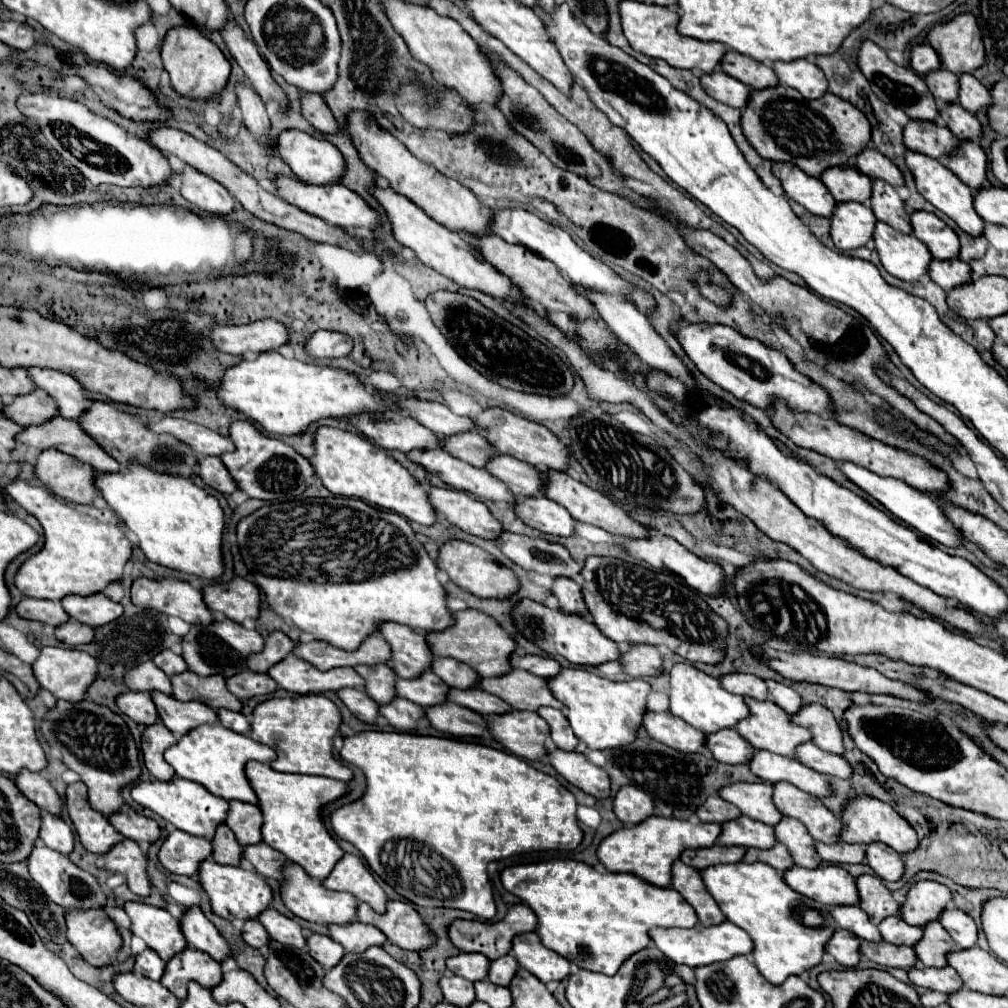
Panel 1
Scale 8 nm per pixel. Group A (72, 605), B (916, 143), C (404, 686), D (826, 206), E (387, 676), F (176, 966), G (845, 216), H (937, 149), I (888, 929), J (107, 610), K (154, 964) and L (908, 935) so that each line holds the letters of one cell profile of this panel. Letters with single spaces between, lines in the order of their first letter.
A J
B H
C
D
E
F
G
I L
K

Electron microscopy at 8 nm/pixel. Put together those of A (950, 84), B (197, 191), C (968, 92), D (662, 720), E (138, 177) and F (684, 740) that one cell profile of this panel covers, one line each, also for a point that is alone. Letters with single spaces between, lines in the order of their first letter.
A
B
C
D F
E

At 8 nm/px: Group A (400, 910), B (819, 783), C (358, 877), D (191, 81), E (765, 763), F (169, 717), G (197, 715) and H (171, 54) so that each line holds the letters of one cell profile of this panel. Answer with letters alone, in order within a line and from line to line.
A
B E
C
D H
F G

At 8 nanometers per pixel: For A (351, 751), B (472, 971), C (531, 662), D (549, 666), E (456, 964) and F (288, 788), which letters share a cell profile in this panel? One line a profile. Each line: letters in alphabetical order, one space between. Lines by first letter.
A
B E
C D
F

